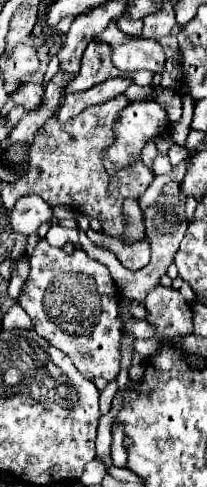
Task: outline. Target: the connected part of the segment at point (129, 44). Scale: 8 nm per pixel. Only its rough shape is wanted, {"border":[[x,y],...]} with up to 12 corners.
{"border":[[116,20],[94,38],[114,50],[118,70],[162,72],[166,54],[156,40],[120,36]]}

